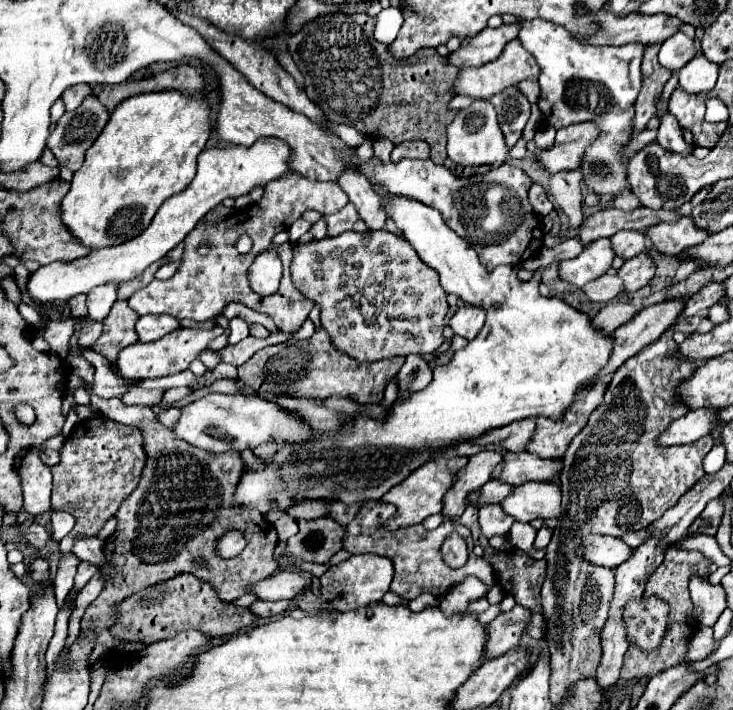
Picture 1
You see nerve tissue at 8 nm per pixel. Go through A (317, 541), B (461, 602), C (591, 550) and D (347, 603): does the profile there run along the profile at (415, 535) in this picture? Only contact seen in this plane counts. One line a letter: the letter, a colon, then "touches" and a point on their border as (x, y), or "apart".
A: touches (343, 537)
B: touches (463, 578)
C: apart
D: touches (381, 555)

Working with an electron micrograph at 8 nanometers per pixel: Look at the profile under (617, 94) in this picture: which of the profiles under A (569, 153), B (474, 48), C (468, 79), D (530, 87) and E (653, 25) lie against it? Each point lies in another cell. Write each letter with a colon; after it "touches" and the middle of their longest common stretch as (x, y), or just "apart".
A: touches (586, 121)
B: touches (520, 28)
C: touches (531, 55)
D: touches (539, 89)
E: touches (611, 44)

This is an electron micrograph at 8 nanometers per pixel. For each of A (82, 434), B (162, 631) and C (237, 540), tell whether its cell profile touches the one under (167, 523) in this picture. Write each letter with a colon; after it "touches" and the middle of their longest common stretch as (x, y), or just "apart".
A: touches (144, 452)
B: touches (152, 585)
C: touches (222, 535)

